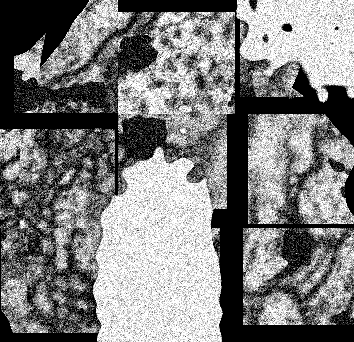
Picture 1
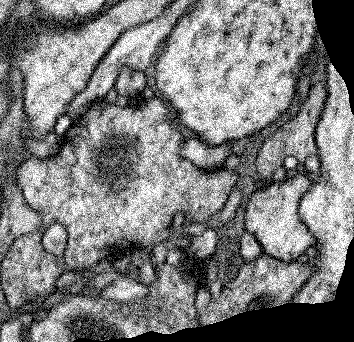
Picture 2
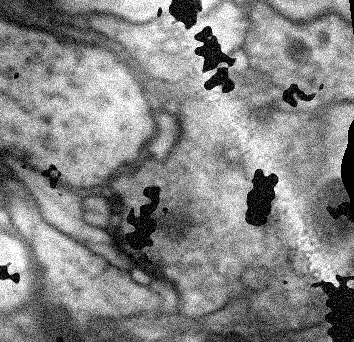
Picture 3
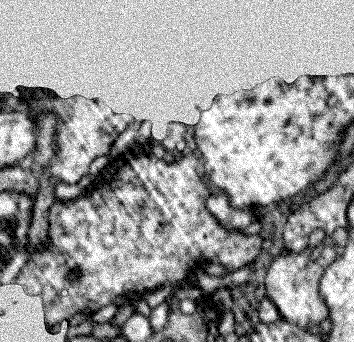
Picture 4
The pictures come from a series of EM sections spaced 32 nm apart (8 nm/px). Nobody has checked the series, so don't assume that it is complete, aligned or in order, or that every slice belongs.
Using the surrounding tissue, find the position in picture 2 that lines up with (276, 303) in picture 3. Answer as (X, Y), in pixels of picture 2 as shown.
(28, 258)

